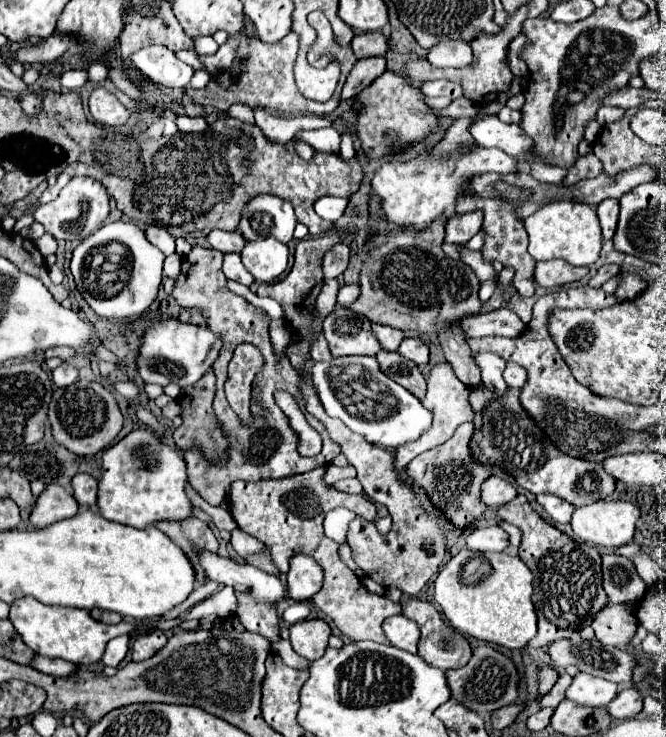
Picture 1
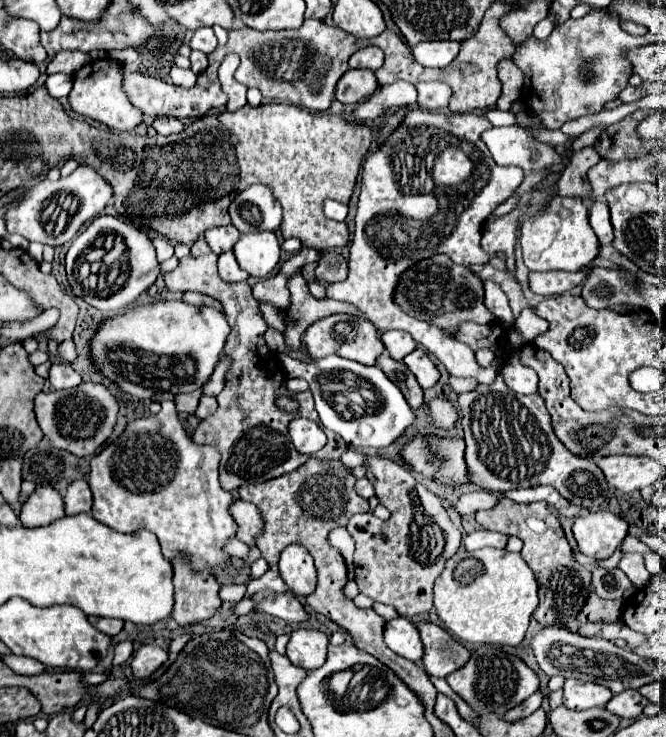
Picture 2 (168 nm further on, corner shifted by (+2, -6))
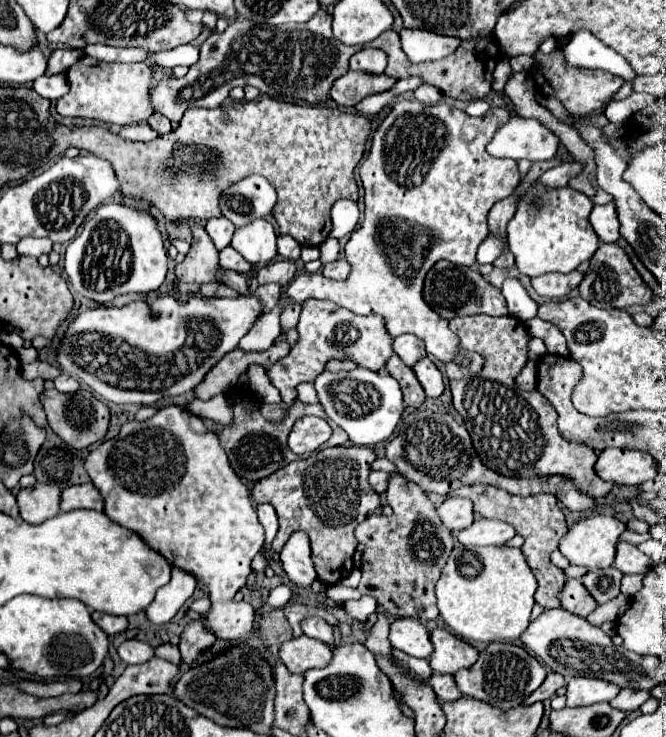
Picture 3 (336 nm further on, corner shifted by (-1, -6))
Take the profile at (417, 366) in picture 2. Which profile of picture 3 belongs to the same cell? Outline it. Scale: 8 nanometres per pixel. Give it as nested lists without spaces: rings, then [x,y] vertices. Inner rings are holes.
[[[428,357],[420,359],[412,369],[414,369],[418,381],[420,381],[422,387],[424,387],[426,397],[440,397],[440,395],[442,395],[442,391],[444,391],[442,373],[436,369],[436,365],[434,365]]]

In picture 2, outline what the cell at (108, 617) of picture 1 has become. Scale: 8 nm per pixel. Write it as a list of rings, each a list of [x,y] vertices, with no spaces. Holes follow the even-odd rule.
[[[89,617],[89,623],[105,635],[117,635],[123,629],[121,619],[103,619],[103,617]]]

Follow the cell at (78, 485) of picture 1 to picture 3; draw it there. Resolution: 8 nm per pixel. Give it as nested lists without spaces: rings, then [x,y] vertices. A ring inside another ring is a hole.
[[[92,483],[84,485],[70,485],[62,491],[60,497],[60,509],[62,511],[72,511],[72,509],[94,509],[102,511],[104,509],[104,499],[100,491]]]

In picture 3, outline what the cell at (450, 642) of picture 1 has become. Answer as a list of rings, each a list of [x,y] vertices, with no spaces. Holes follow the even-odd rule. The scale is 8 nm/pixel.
[[[436,629],[430,633],[430,639],[434,643],[434,653],[430,657],[430,667],[436,673],[450,673],[464,667],[472,667],[478,659],[478,649],[470,643],[458,639],[456,635],[448,633],[446,629]]]

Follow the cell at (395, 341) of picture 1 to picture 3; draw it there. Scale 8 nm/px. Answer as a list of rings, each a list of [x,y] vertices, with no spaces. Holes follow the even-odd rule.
[[[400,335],[400,337],[396,337],[394,339],[394,351],[408,367],[412,367],[418,359],[426,357],[424,341],[418,339],[416,335]]]

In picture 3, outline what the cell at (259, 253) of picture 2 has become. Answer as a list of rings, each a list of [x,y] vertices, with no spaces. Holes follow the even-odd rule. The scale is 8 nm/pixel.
[[[254,219],[234,231],[232,247],[252,265],[268,265],[276,257],[276,231],[270,221]]]

